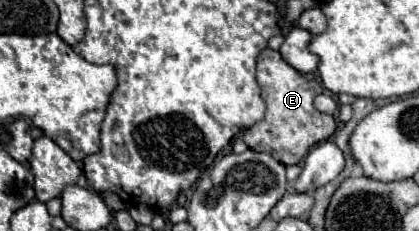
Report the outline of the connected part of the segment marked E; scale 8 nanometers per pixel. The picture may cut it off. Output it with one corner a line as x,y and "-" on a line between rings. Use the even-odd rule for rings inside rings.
267,47
261,51
257,59
257,81
263,89
263,99
267,103
265,119
253,125
249,131
243,133
243,141
253,149
261,153
269,153
283,165
301,163
301,159
309,153
311,147
315,147
321,141
327,141
337,123
331,115
325,115
315,109
313,101
317,95
323,93
323,85
319,81
305,79
303,73
293,69
279,51

